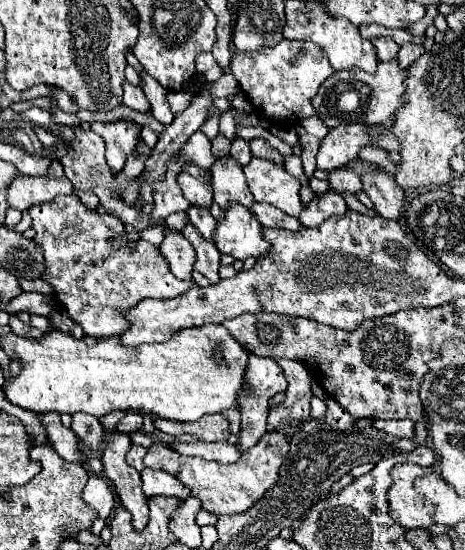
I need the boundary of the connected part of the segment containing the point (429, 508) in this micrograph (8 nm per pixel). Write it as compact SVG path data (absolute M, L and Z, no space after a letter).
M397 464L391 470L393 484L387 490L389 514L403 528L429 528L433 524L433 504L413 488L413 480L427 472L431 472L431 468L417 464Z

